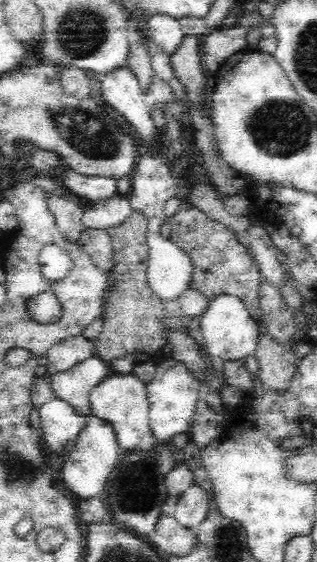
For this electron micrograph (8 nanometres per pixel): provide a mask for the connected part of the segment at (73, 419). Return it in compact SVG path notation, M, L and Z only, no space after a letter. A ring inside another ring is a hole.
M49 400L39 408L41 442L55 454L65 454L69 440L75 440L89 424L87 416L79 416L67 402Z

